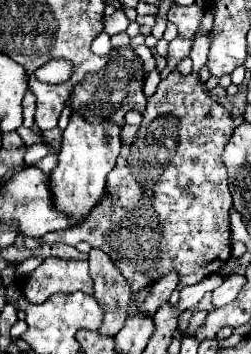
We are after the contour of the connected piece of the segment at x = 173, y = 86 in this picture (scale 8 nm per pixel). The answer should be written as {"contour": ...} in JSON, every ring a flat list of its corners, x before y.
{"contour":[[203,35,199,37,195,43,193,43,193,49,189,53,191,61,193,61,193,71,189,75,181,75,177,71,169,73,167,79,163,79,157,87,157,91,147,99,147,109,143,111,143,121,141,125,123,125,121,129,121,153,117,157,117,165,113,167,113,171,107,175,107,195,103,197,103,203,95,205,91,215,89,215,89,223,81,223,77,227,71,227,71,229,63,229,63,231,53,231,53,233,47,233,41,237,41,243,65,243,65,245,77,245,79,241,87,241,91,247,99,247,103,249,115,263,117,267,121,269,121,273,125,275,125,279,131,283,131,291,139,291,145,283,151,283,151,281,157,281,159,277,167,275,169,271,177,271,179,273,179,289,185,287,185,285,193,285,193,283,199,283,203,277,211,275,211,273,217,273,225,261,231,257,231,231,229,231,229,209,233,207,233,201,231,201,231,195,229,195,229,181,227,181,227,171,225,171,225,165,221,161,221,155,223,155,223,149,225,149,225,143,229,143,229,137,233,133,233,121,227,113,227,109,223,105,219,105,203,87,201,79,199,79,199,69,207,63,207,51,209,51,209,35]]}

